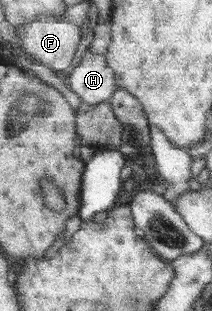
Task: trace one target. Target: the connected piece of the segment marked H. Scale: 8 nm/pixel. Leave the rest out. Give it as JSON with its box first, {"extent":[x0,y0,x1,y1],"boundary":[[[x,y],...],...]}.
{"extent":[66,47,118,105],"boundary":[[[85,47],[80,64],[69,74],[66,82],[82,101],[91,105],[109,102],[118,88],[114,68],[105,55]]]}

